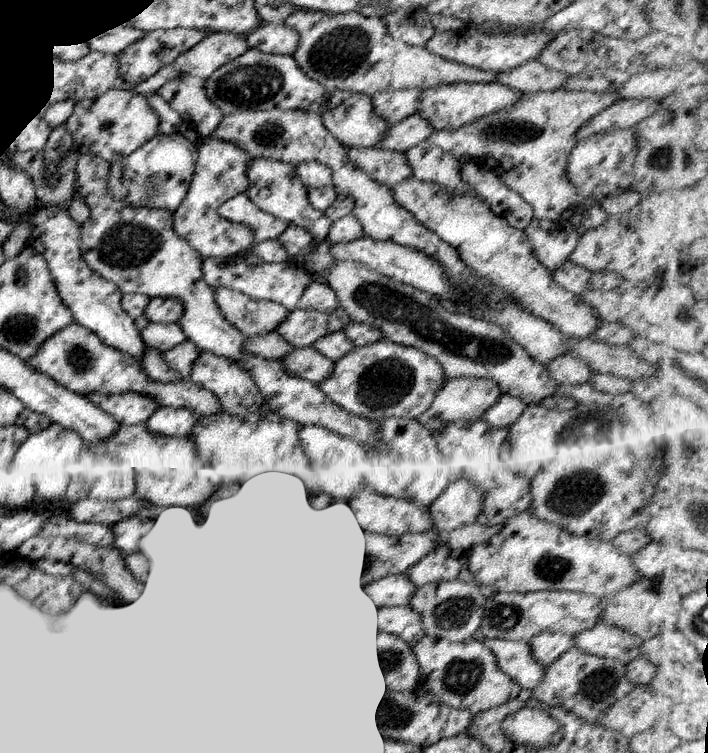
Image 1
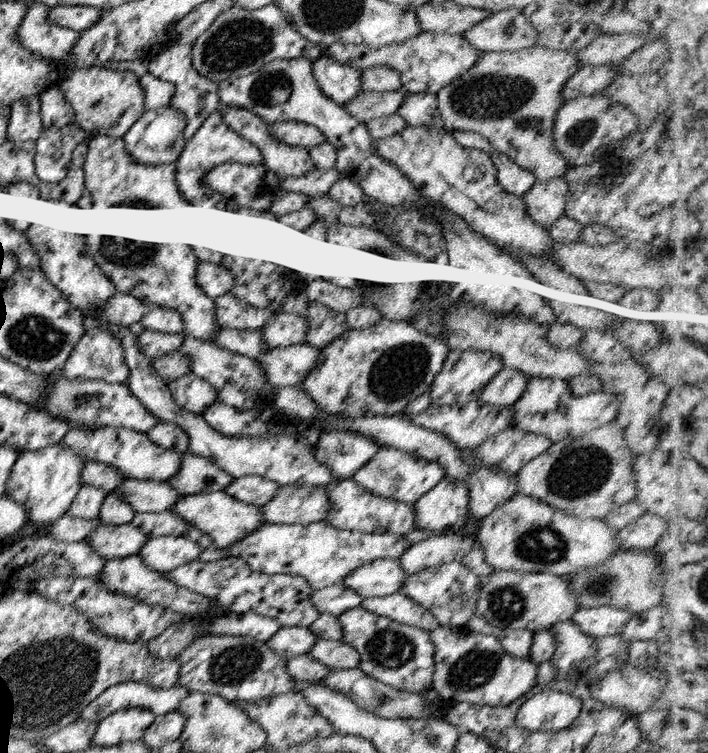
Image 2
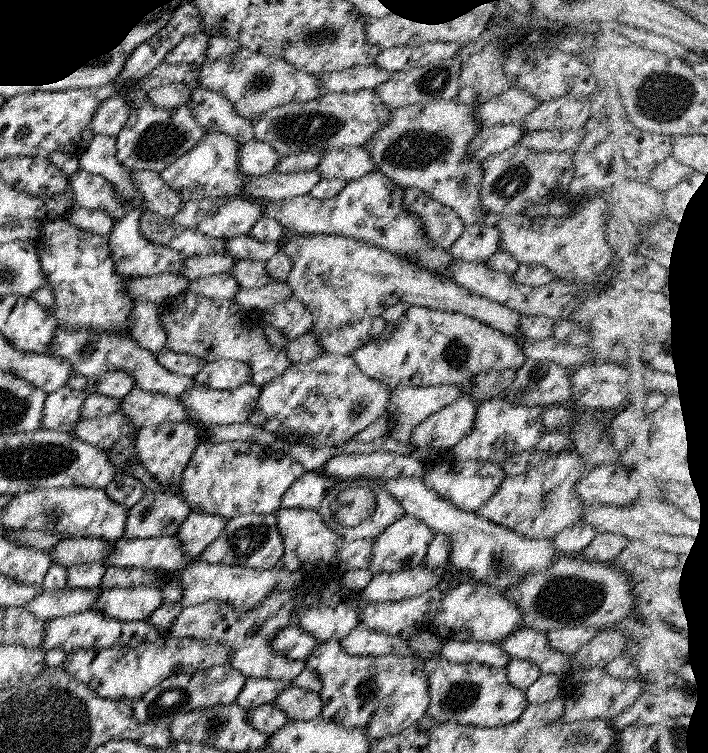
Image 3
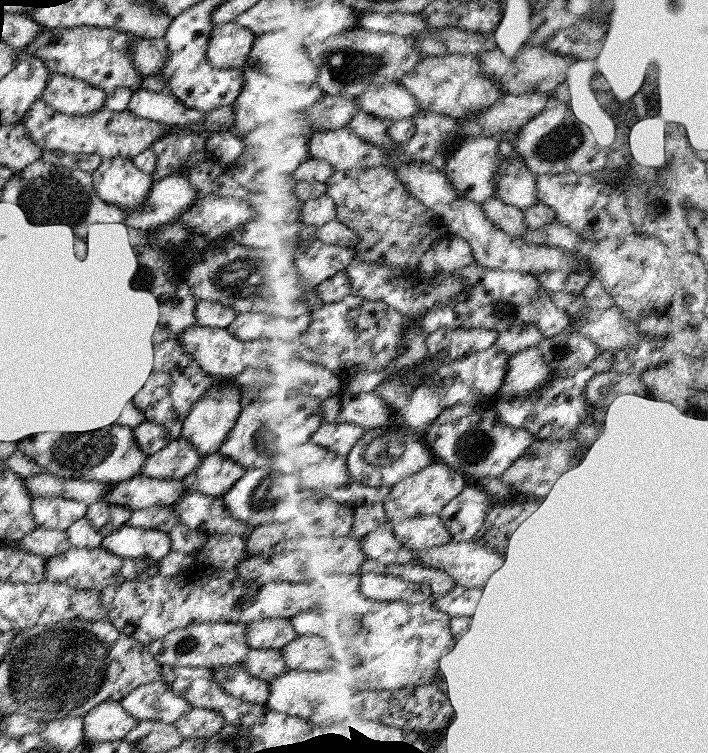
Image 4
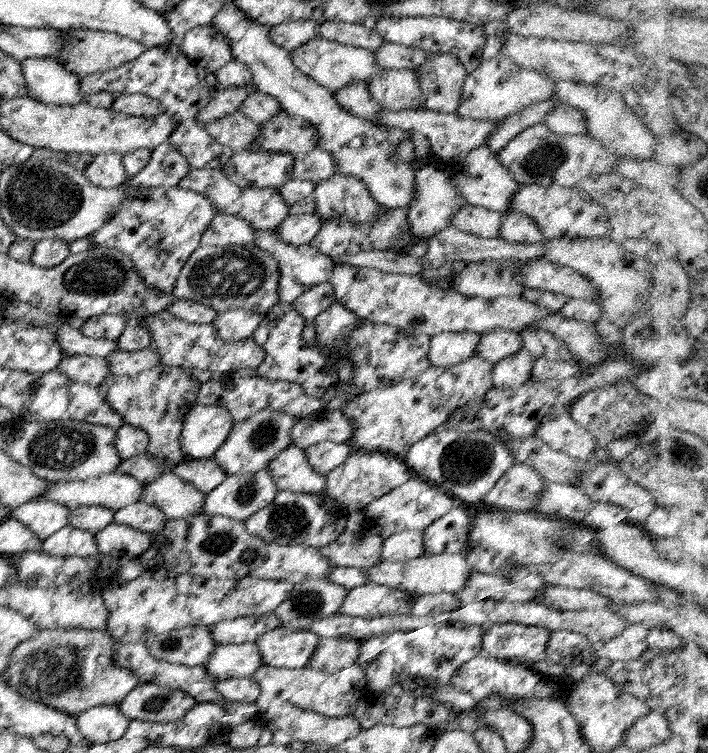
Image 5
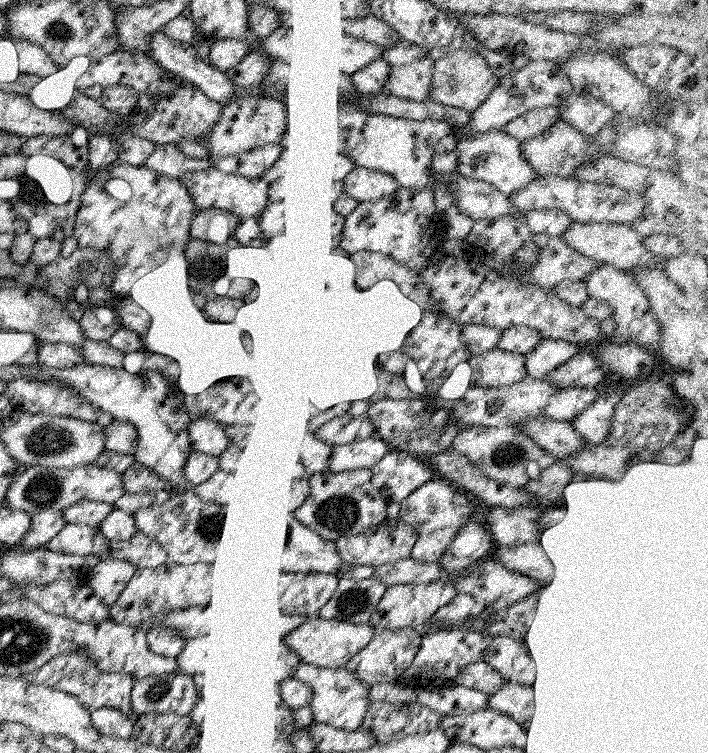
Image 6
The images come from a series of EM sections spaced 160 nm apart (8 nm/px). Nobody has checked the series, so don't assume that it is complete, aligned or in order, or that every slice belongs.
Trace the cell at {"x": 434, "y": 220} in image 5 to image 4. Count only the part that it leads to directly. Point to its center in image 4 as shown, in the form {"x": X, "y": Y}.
{"x": 471, "y": 168}

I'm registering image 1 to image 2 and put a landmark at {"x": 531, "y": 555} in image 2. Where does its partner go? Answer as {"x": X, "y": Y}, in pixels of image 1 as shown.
{"x": 525, "y": 572}

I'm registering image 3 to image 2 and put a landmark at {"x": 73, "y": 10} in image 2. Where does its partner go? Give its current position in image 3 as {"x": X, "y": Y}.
{"x": 4, "y": 99}

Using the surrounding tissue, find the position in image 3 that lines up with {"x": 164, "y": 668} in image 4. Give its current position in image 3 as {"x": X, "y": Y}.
{"x": 147, "y": 727}

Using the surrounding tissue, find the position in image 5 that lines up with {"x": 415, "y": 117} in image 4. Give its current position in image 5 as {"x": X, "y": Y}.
{"x": 404, "y": 131}

